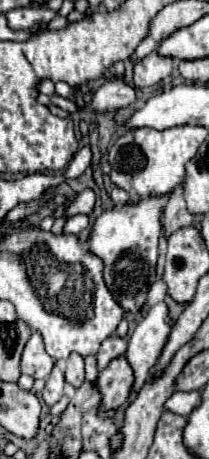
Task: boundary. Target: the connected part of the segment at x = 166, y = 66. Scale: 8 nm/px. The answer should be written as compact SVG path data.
M157 52L147 54L143 60L135 62L133 66L133 86L135 88L145 88L161 82L165 76L171 74L173 60L171 58L161 58Z

